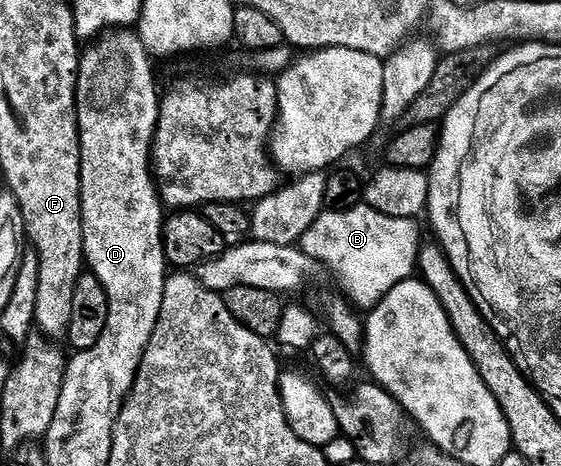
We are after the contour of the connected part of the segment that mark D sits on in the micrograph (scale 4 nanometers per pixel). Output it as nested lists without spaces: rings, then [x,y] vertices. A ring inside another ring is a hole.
[[[111,31],[82,50],[79,58],[79,78],[77,79],[77,123],[79,124],[79,142],[81,143],[81,215],[83,216],[83,260],[86,268],[99,280],[99,286],[107,301],[137,301],[137,309],[145,309],[145,315],[160,315],[161,303],[165,295],[165,283],[169,276],[169,266],[163,246],[163,226],[165,207],[155,188],[155,179],[151,168],[151,144],[155,138],[155,128],[159,122],[160,90],[155,90],[155,73],[151,70],[153,58],[141,43],[138,32]]]

